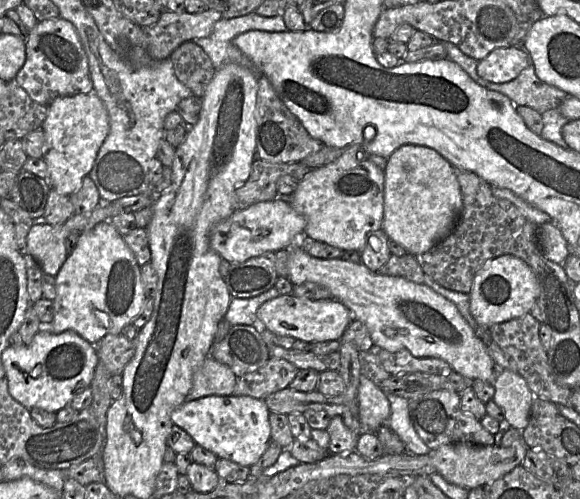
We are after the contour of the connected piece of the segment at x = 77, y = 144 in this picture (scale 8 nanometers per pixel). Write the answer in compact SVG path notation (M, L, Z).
M95 93L58 97L48 106L42 130L44 132L43 159L48 166L48 178L50 178L53 189L69 197L81 188L83 179L89 175L98 151L107 138L109 118L106 107Z

